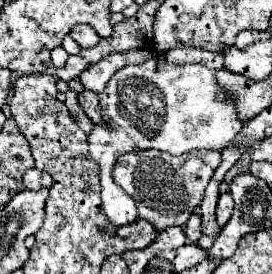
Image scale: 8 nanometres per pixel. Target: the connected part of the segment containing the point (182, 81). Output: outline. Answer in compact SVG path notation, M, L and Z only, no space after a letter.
M152 51L140 65L128 65L116 71L98 97L104 125L94 123L94 131L88 135L88 145L92 159L100 167L102 207L114 227L136 221L136 201L120 193L120 187L112 181L112 167L120 153L136 149L158 149L172 155L182 155L194 149L220 151L244 125L236 119L232 99L218 87L212 69L200 63L168 63L164 53L158 51Z

